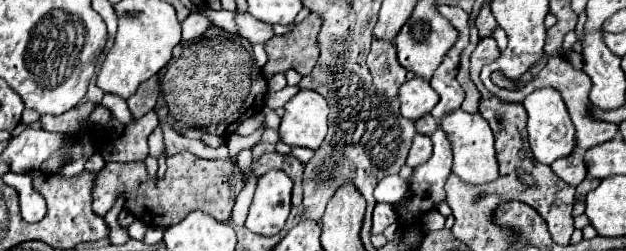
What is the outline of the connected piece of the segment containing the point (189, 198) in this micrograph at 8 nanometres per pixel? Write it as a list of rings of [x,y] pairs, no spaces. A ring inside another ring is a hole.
[[[189,151],[167,157],[167,171],[163,177],[149,177],[145,163],[107,163],[99,173],[93,187],[93,211],[103,217],[117,197],[125,197],[123,209],[131,211],[133,217],[145,225],[167,229],[177,225],[193,209],[211,213],[217,221],[227,221],[245,179],[241,169],[233,161],[207,161],[199,159]]]

